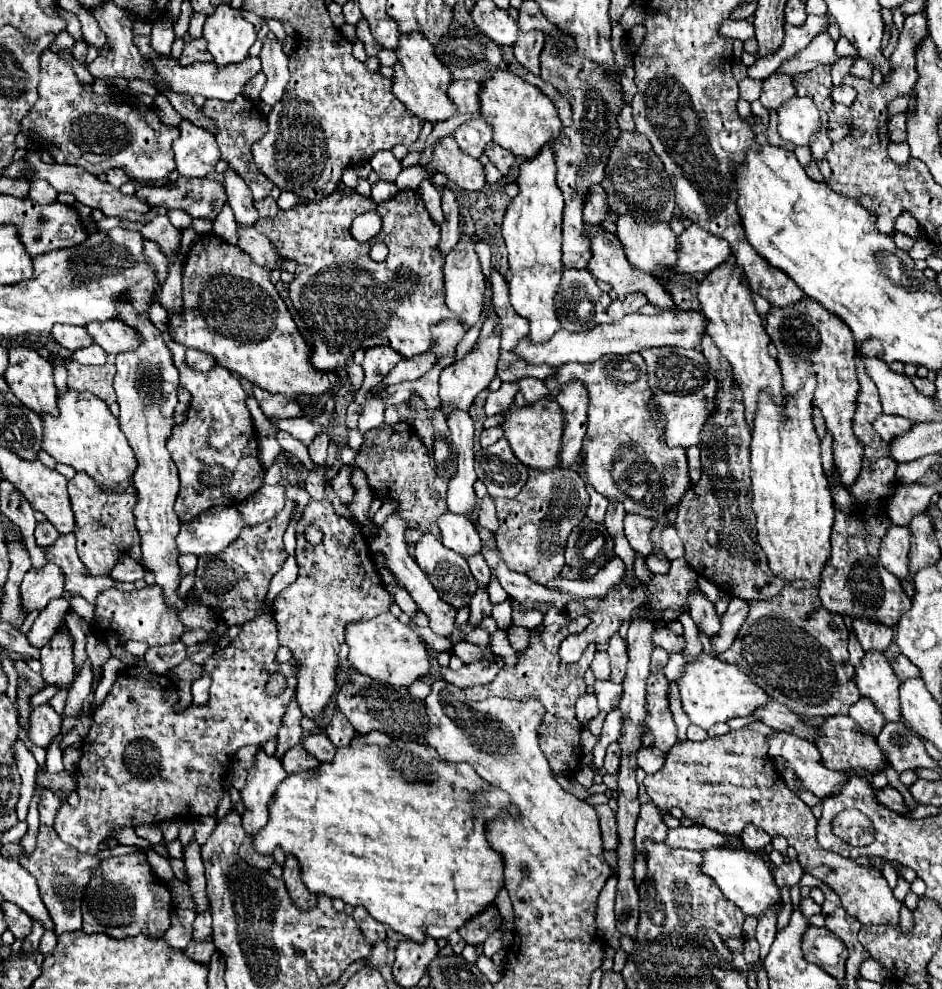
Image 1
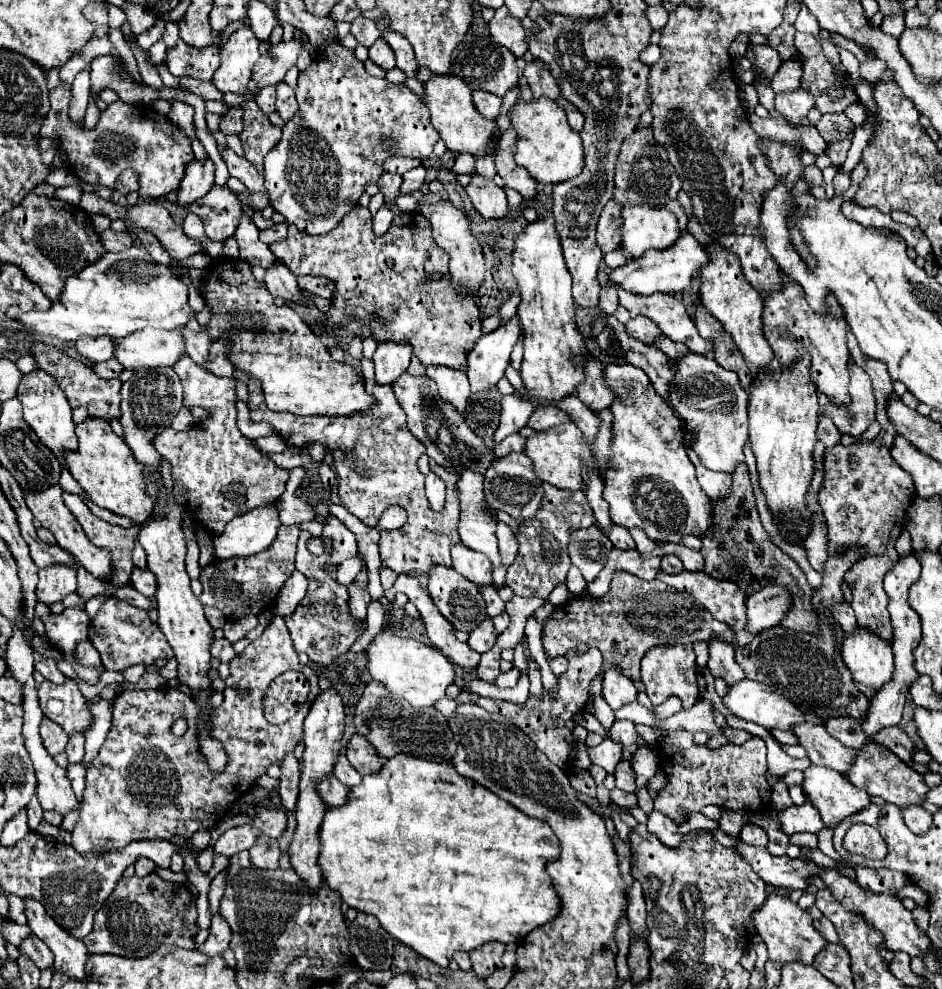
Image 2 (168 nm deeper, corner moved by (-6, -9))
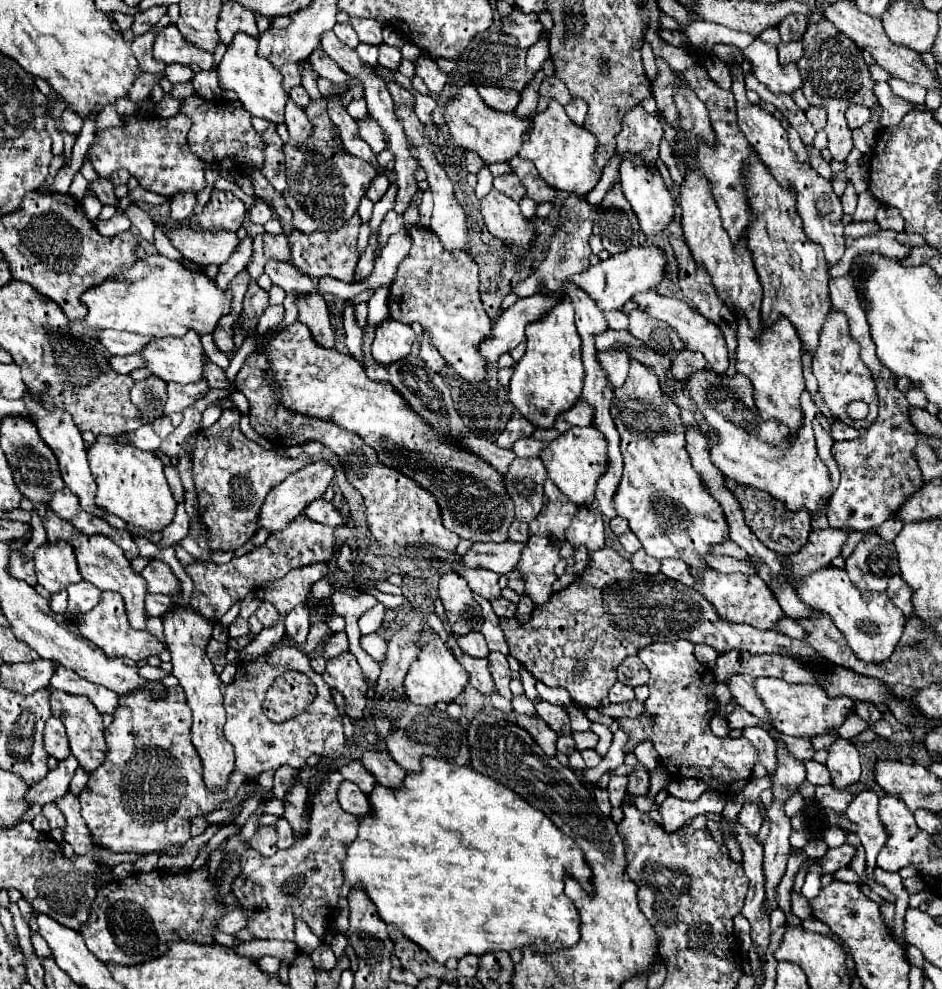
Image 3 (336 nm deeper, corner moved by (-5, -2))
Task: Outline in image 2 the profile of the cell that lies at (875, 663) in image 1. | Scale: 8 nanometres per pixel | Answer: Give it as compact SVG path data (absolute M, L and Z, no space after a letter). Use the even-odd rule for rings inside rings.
M859 628L855 636L843 640L841 656L857 684L881 690L893 678L895 660L891 646L865 628Z

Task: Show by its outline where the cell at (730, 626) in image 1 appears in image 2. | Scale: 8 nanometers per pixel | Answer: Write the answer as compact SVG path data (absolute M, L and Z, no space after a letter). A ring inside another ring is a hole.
M765 586L747 598L747 632L761 632L781 622L791 608L791 594L781 586Z

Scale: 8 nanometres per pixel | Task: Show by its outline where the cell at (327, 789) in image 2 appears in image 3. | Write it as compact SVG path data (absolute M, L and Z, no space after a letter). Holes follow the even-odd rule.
M344 781L344 783L340 785L338 801L340 801L340 805L342 805L348 813L356 815L358 819L360 819L362 815L370 815L370 801L368 801L368 797L366 797L362 791L358 791L358 785L354 785L354 783L350 783L350 781Z

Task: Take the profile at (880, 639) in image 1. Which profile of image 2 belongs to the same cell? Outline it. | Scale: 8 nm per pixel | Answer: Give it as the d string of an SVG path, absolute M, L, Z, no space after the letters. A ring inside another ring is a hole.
M867 556L861 562L857 562L845 574L845 580L851 584L851 590L853 590L851 608L855 610L855 616L857 616L859 626L873 630L873 634L877 634L887 644L893 644L893 626L891 626L889 610L887 610L889 598L887 598L887 592L883 590L883 576L885 576L885 572L891 566L893 566L893 562L887 560L887 558L883 558L883 556Z

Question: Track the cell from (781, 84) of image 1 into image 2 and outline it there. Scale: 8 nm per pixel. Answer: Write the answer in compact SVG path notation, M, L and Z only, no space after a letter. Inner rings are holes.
M787 60L781 64L781 68L771 78L771 88L775 94L783 92L795 92L799 90L799 78L801 78L801 64Z

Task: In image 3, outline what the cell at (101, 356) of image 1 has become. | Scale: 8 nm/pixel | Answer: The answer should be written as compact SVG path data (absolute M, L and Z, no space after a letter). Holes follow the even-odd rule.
M124 355L124 357L112 357L110 359L110 365L112 365L112 369L116 371L116 373L132 373L134 369L140 369L140 367L146 367L144 365L144 359L142 359L142 355Z

